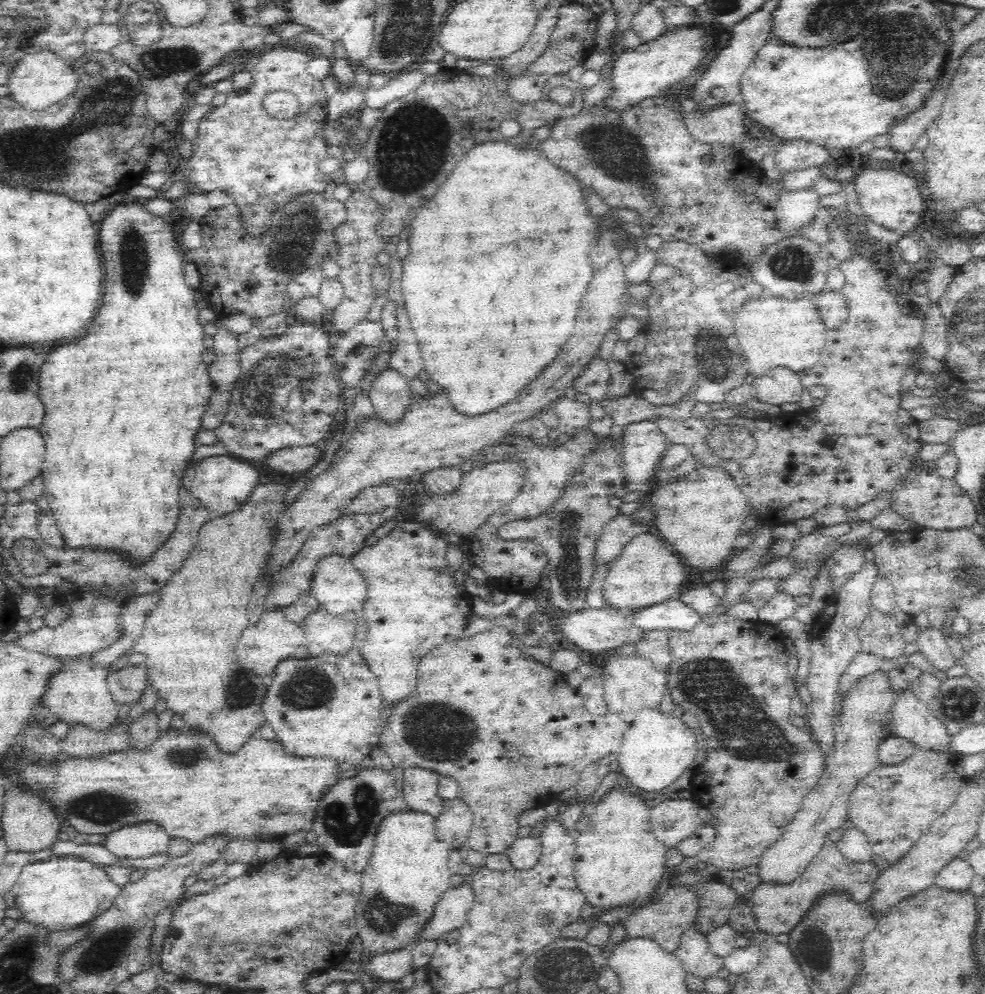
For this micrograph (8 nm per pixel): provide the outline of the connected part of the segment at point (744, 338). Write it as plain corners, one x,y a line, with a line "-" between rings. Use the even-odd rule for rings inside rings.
768,298
768,300
750,302
744,308
740,308
740,312
736,312
735,330
738,342
740,342
739,346
742,348
742,368
747,375
752,374
755,377
763,376
777,367
788,368
796,374
811,368
817,360
820,360
819,352
826,337
825,326
819,317
819,312
808,300
786,302
786,300

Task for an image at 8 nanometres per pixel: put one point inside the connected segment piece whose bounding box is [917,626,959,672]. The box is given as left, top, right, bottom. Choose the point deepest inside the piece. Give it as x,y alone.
932,644

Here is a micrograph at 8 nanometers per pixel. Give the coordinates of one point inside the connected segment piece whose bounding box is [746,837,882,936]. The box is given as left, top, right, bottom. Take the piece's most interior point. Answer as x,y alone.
776,908

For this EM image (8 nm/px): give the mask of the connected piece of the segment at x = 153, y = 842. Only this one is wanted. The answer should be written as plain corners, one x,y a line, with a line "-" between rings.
138,823
130,828
120,828
104,837
106,849
123,858
146,858
154,854
166,854
172,836
162,825

